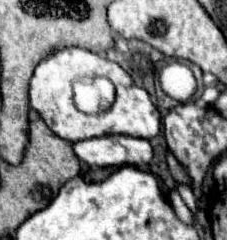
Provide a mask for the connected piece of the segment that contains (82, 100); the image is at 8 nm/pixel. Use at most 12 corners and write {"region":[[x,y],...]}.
{"region":[[84,48],[36,66],[30,106],[68,142],[150,140],[160,112]]}

